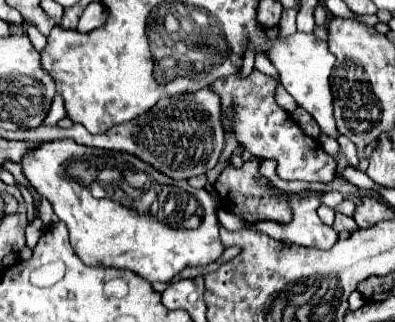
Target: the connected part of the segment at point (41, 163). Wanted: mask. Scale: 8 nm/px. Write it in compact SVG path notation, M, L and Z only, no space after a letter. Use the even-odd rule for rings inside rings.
M54 139L38 143L24 159L20 161L24 177L34 187L34 191L48 199L54 207L54 213L60 221L66 223L70 233L70 243L76 255L96 267L114 267L130 269L142 279L170 281L184 267L200 267L216 261L224 245L218 235L218 201L206 189L194 189L184 181L168 179L133 155L117 152L117 159L127 158L127 164L137 172L145 172L148 177L166 187L168 195L156 195L156 199L146 207L146 211L128 209L112 199L96 199L92 193L74 181L66 173L66 163L71 160L82 160L91 156L106 156L106 152L84 145L78 145L72 139ZM162 201L162 203L160 203ZM170 201L170 203L168 203ZM200 223L200 225L198 225Z

